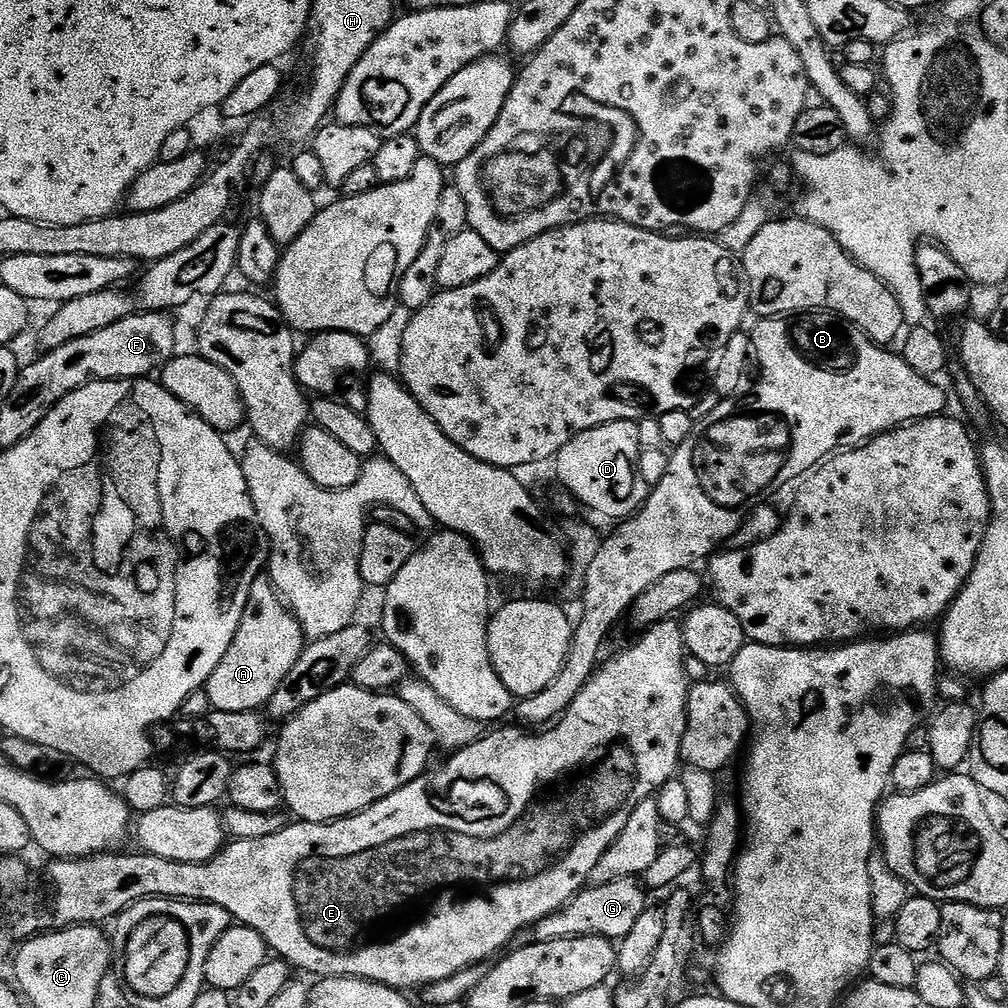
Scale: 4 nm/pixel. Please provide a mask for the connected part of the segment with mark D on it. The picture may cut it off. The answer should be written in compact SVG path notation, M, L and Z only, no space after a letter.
M620 420L609 424L599 424L585 432L579 432L554 457L556 476L560 479L563 491L576 500L577 505L589 508L600 516L609 516L612 522L623 522L636 515L648 499L649 484L638 474L638 458L642 449L639 444L639 426L634 420Z

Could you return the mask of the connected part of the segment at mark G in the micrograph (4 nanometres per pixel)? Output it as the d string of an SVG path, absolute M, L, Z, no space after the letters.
M620 876L617 880L606 881L605 884L593 883L585 886L562 909L535 924L535 937L539 941L560 940L570 936L605 936L613 942L623 940L650 904L645 885L637 877L636 880L632 876Z

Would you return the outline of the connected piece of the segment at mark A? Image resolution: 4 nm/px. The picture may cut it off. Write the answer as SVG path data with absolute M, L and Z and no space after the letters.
M267 575L257 576L254 586L250 586L246 610L234 642L230 650L226 650L222 662L218 662L206 685L213 709L218 712L254 712L263 709L286 674L290 674L305 647L304 627L300 625L295 612L288 607Z

